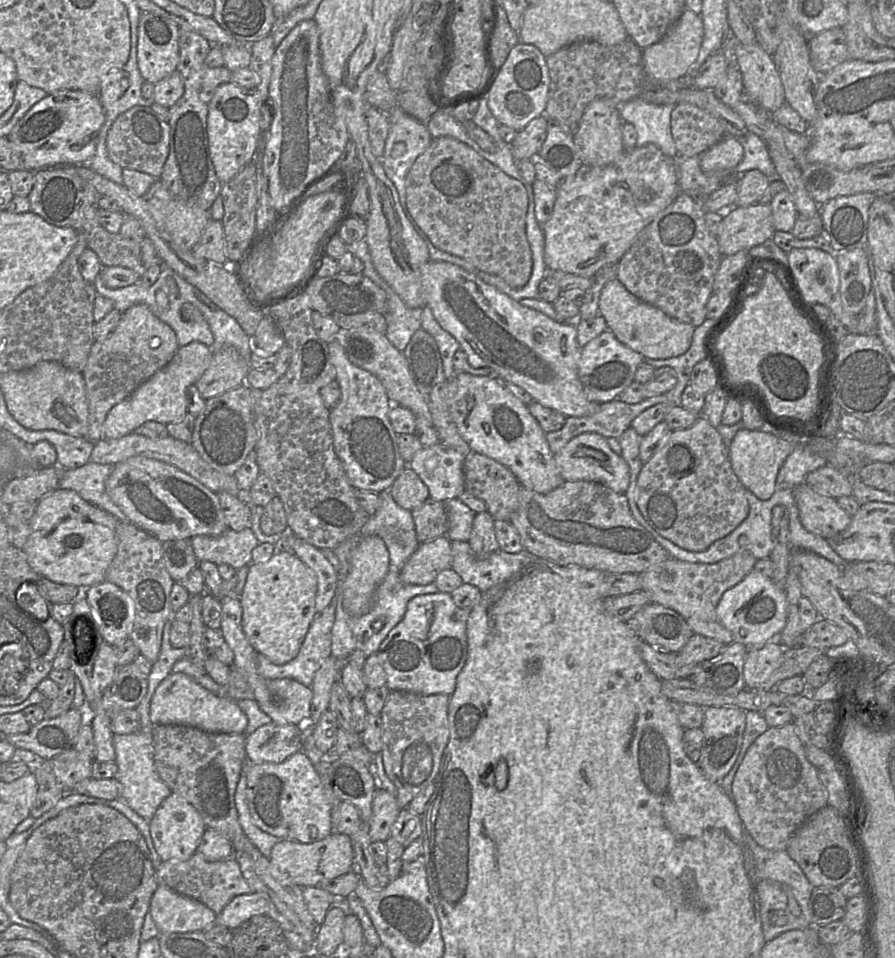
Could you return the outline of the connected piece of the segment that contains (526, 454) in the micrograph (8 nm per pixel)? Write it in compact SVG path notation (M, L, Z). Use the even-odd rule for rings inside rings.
M459 373L445 382L445 400L459 434L472 452L483 454L502 464L514 474L523 488L537 493L546 494L563 484L565 480L557 468L546 433L530 414L528 406L515 397L506 386L489 377Z

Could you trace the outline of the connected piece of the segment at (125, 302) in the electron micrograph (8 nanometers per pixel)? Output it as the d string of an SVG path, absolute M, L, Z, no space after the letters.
M163 273L151 286L144 286L139 280L126 287L111 289L105 286L99 274L92 285L95 288L97 295L101 295L113 301L114 309L121 313L127 311L127 308L133 303L139 300L147 300L151 303L154 314L158 315L158 311L161 310L156 303L156 295L159 291L169 295L167 286L168 279L172 279L176 284L176 278L173 275Z

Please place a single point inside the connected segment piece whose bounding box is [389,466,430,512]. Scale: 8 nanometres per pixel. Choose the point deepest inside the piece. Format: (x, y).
(408, 490)

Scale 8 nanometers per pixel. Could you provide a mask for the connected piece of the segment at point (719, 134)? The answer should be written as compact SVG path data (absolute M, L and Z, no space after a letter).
M685 103L672 110L671 133L678 153L687 158L702 154L726 136L723 125L715 117Z

